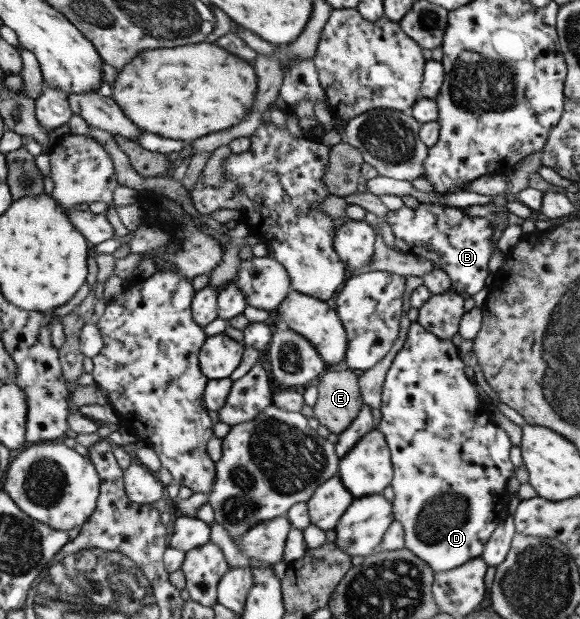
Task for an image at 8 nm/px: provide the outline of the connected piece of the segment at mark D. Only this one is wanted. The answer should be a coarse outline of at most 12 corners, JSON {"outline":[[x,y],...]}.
{"outline":[[411,323],[382,419],[406,548],[436,572],[509,518],[513,443]]}

